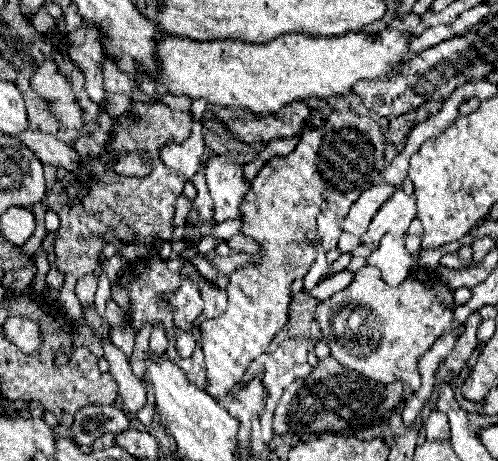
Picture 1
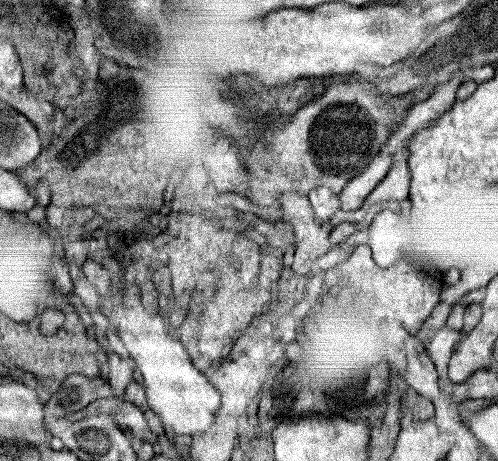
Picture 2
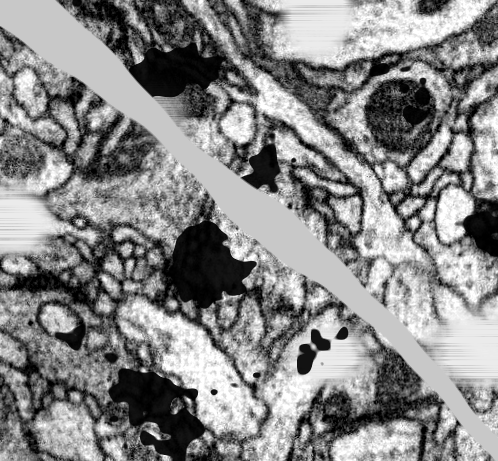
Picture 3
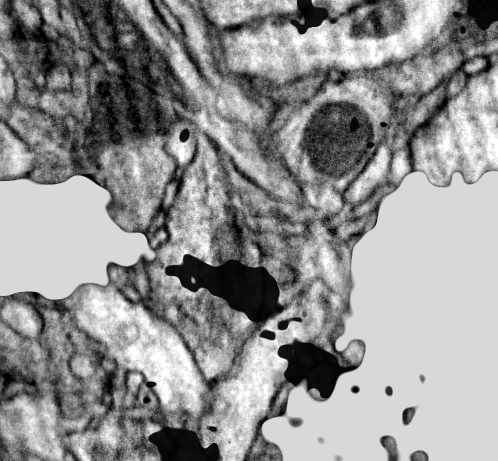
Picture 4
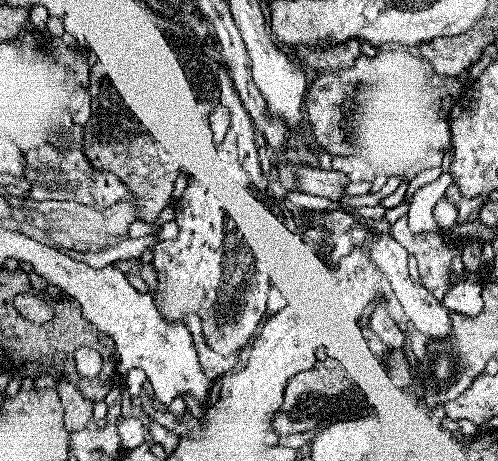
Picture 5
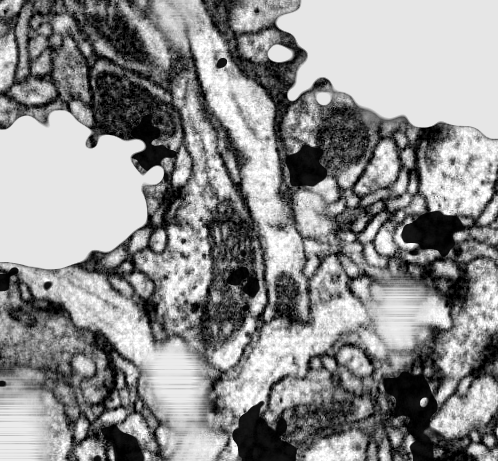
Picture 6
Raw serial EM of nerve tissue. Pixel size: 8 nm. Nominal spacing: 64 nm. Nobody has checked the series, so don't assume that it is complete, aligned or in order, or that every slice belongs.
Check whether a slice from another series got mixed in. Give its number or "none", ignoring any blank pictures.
none

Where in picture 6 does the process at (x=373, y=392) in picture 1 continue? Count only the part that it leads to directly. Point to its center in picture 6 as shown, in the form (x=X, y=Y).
(x=298, y=408)

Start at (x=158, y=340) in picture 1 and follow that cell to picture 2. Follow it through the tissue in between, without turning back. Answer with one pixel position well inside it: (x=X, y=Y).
(x=149, y=298)

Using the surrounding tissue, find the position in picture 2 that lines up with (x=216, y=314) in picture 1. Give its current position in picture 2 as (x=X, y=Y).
(x=205, y=287)

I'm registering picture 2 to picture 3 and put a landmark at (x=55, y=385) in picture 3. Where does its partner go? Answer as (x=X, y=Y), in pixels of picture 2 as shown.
(x=6, y=365)

